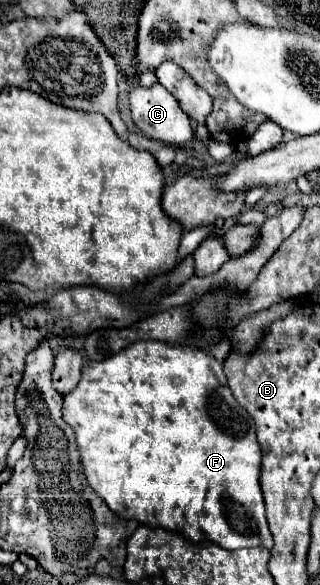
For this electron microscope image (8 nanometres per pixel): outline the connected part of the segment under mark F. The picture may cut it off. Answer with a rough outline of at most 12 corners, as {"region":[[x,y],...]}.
{"region":[[138,340],[64,394],[114,514],[272,550],[222,364]]}

